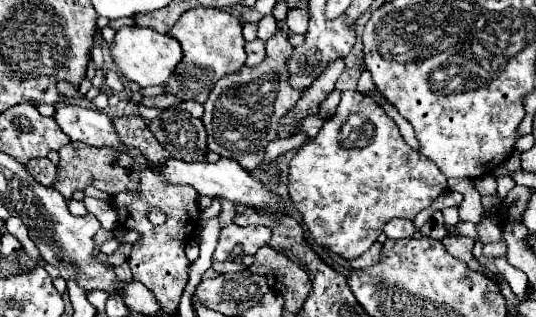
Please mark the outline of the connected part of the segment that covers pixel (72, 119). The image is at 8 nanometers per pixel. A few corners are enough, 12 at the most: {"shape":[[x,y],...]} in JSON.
{"shape":[[63,103],[53,119],[71,141],[119,147],[101,111]]}

